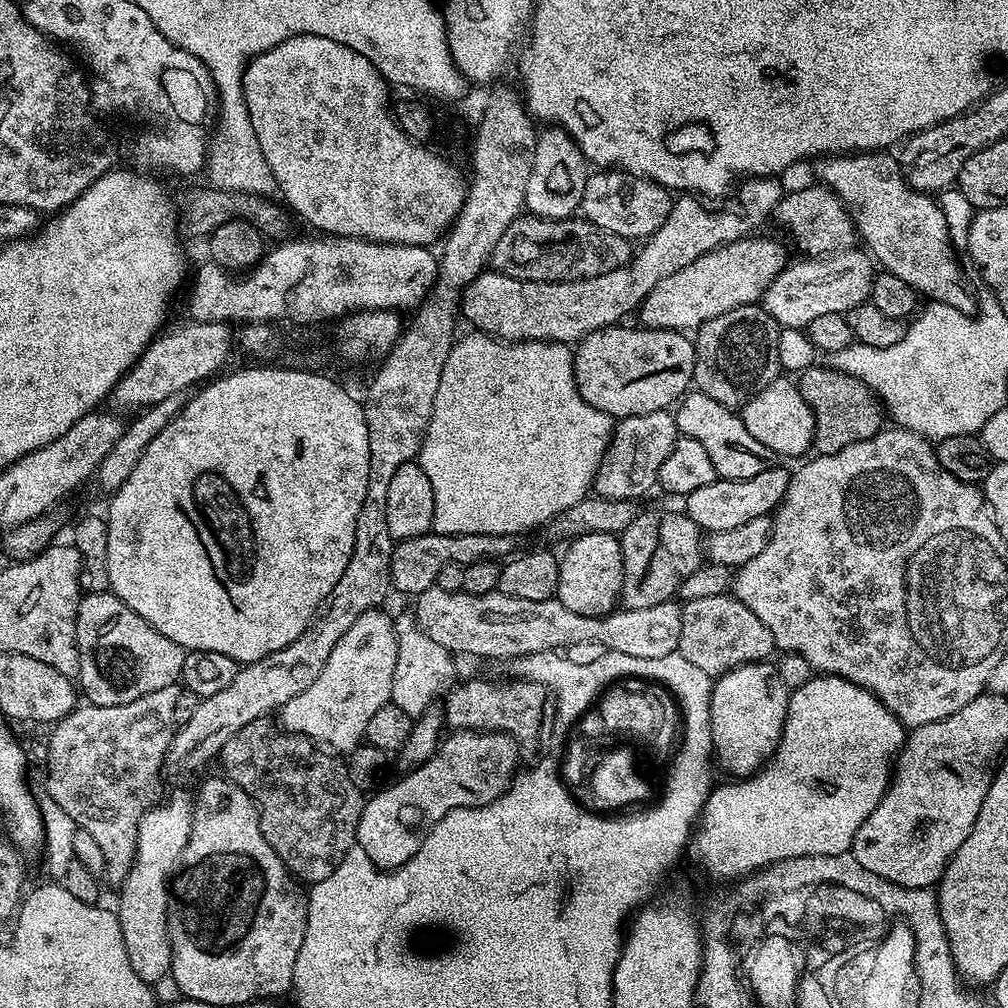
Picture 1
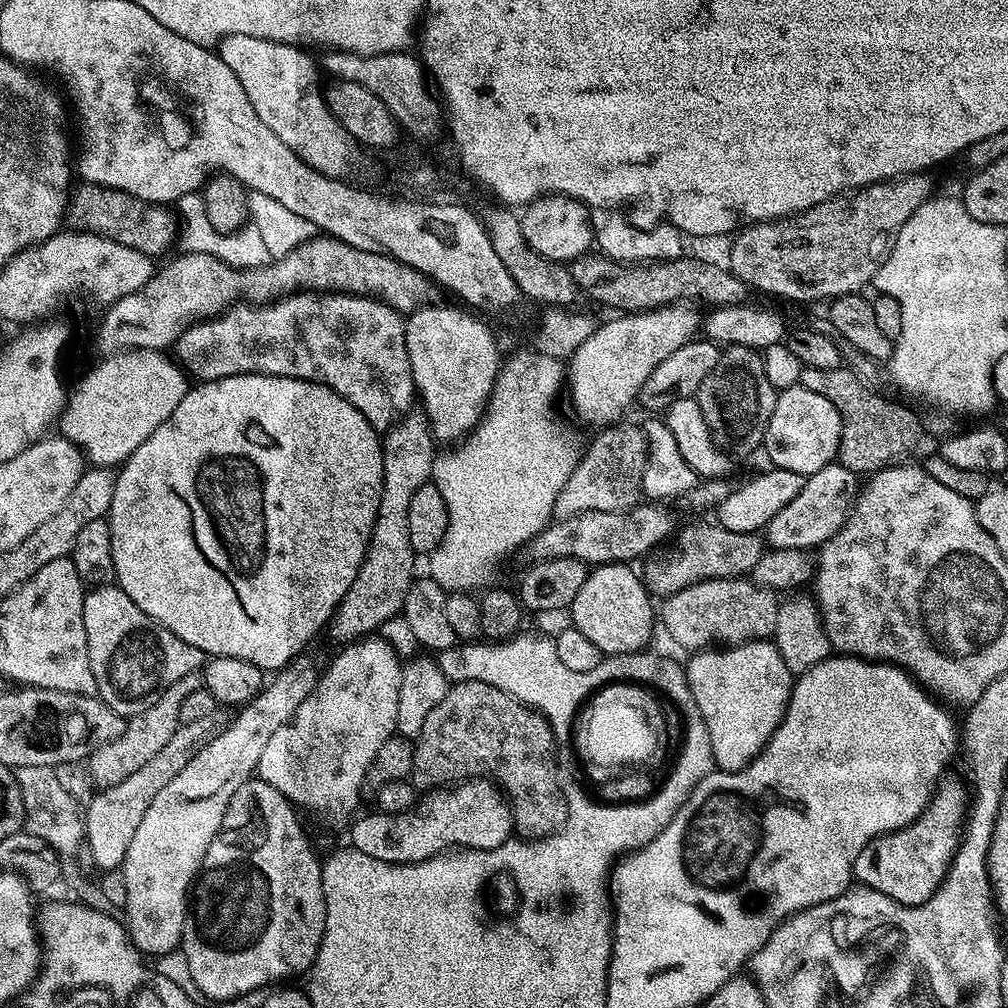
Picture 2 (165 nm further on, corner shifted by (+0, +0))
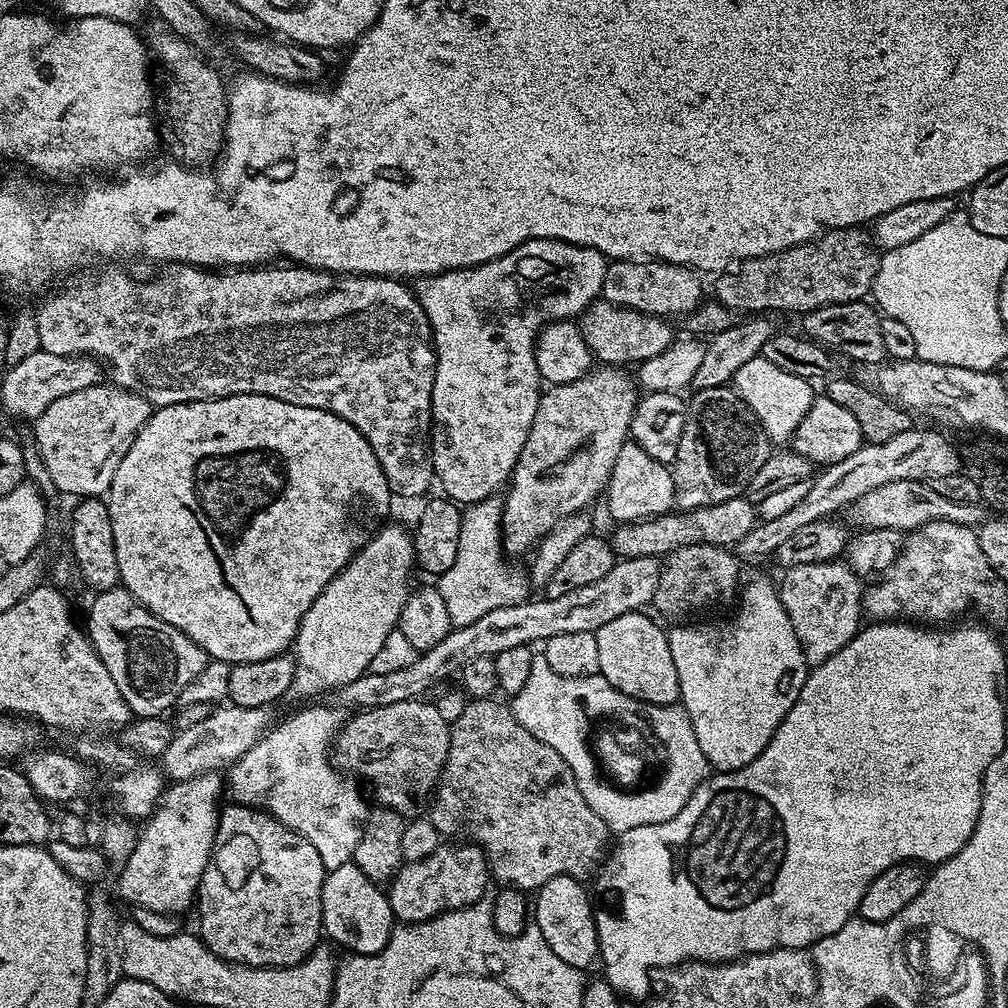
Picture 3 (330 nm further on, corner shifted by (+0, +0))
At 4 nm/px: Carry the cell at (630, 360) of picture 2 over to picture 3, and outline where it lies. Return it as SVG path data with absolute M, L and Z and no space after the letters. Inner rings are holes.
M589 374L575 380L573 384L551 385L540 397L526 446L522 446L522 454L502 496L500 538L503 541L503 551L509 557L520 556L523 552L531 553L539 544L541 536L556 528L558 522L567 516L585 511L589 507L587 504L594 503L596 495L599 492L601 495L608 487L608 479L614 470L614 458L618 458L618 450L622 450L630 436L628 427L632 421L633 405L616 404L620 400L619 386L608 384L604 376L597 380L594 377ZM596 388L604 404L596 404Z

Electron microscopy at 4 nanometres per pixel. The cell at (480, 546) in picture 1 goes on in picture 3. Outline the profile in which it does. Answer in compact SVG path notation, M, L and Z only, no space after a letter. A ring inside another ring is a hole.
M735 496L726 502L718 502L712 508L693 508L681 512L673 510L665 516L635 520L632 524L620 524L613 530L612 536L610 535L610 543L617 557L626 560L643 556L664 558L669 552L691 544L733 546L750 534L757 523L757 505L744 496Z

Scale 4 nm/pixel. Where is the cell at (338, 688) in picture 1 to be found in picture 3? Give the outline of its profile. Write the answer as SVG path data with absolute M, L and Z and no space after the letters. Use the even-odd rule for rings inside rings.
M304 708L301 712L294 713L289 720L278 724L269 727L256 744L250 746L250 750L246 750L246 754L242 754L236 759L236 763L227 769L226 784L227 787L228 784L232 787L231 799L235 803L267 812L274 819L281 820L291 832L306 838L306 842L310 842L310 846L318 850L318 858L322 858L325 869L334 869L349 863L362 837L370 804L360 797L359 790L351 784L353 781L336 767L330 755L330 745L342 727L342 716L332 708Z

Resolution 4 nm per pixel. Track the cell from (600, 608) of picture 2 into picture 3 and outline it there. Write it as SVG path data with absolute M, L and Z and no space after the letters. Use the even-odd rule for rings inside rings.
M644 610L622 614L595 632L599 675L640 704L674 704L680 699L680 687L674 658L670 658L668 632L660 629L648 614Z

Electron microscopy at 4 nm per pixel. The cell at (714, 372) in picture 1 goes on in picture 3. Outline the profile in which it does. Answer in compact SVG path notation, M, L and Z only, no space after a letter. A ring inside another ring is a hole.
M725 386L722 388L700 388L692 396L692 404L687 405L686 408L686 430L680 439L680 445L676 451L676 458L674 461L674 471L672 477L674 478L674 486L676 487L676 502L675 507L680 510L691 510L693 508L712 508L718 502L726 502L735 496L744 496L747 490L748 480L752 476L758 474L762 464L766 462L768 456L773 454L774 444L773 441L768 439L768 435L764 432L764 427L760 425L755 414L748 409L748 404L741 396L736 393L735 387Z

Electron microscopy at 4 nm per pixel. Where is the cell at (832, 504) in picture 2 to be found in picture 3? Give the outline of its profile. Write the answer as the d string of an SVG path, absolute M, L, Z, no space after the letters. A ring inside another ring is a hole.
M898 480L878 486L854 503L852 512L855 520L862 522L863 529L894 529L901 532L912 532L939 520L958 522L967 528L976 528L986 520L983 503L950 502L950 498L938 494L938 490L934 490L931 483L922 480Z

